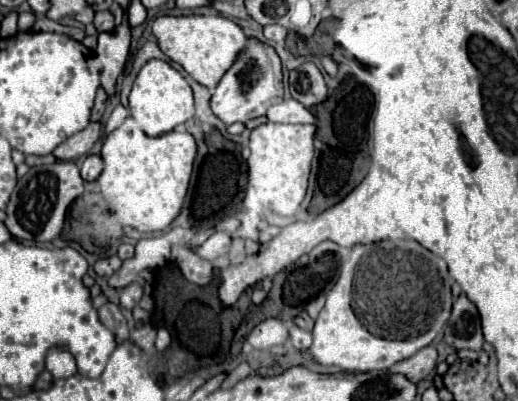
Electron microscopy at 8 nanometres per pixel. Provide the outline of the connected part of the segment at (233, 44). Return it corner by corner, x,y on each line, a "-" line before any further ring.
159,16
153,22
153,36
165,56
177,62
193,80
205,88
215,88
221,74
233,64
233,58
243,50
247,36
225,16

